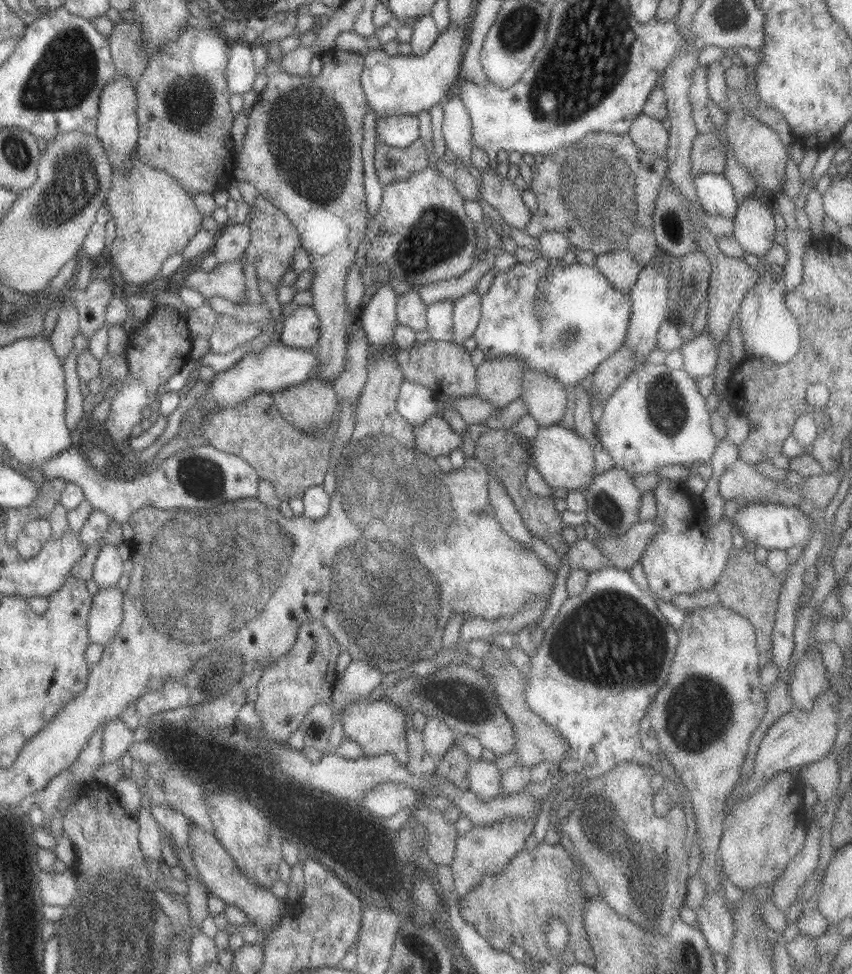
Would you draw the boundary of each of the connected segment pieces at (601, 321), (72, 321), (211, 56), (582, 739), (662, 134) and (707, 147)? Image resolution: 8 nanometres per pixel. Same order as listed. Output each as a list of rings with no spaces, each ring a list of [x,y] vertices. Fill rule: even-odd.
[[[537,254],[531,262],[515,263],[494,277],[487,292],[480,296],[480,317],[472,334],[484,360],[514,356],[527,371],[554,376],[563,388],[568,389],[622,346],[629,318],[628,293],[615,290],[594,266],[579,263],[552,266]],[[536,296],[540,298],[537,306],[534,303]]]
[[[69,301],[63,303],[56,314],[53,330],[48,336],[55,356],[62,362],[72,346],[72,340],[78,332],[78,312],[75,305]]]
[[[206,25],[187,27],[177,34],[175,40],[165,44],[146,64],[143,73],[134,84],[136,96],[136,120],[138,128],[134,154],[151,168],[161,170],[173,177],[187,196],[201,192],[211,194],[234,184],[232,139],[230,126],[233,117],[228,105],[230,92],[226,89],[225,68],[229,41]]]
[[[613,567],[600,568],[599,570],[590,572],[583,590],[577,596],[568,597],[557,612],[557,616],[553,618],[553,623],[545,631],[545,640],[539,643],[539,648],[533,656],[529,657],[529,673],[526,674],[524,701],[525,706],[540,719],[547,723],[551,728],[555,729],[567,745],[567,754],[565,758],[558,764],[558,770],[561,774],[573,775],[581,774],[583,778],[592,779],[605,774],[619,763],[637,763],[648,764],[654,761],[651,751],[646,751],[640,744],[640,736],[638,733],[639,720],[646,716],[646,710],[655,693],[659,690],[659,684],[663,684],[667,678],[667,670],[669,670],[669,662],[676,644],[678,643],[678,631],[667,624],[661,612],[657,609],[657,604],[652,600],[651,596],[642,591],[624,570],[614,569]]]
[[[642,112],[632,120],[631,126],[626,133],[637,150],[666,156],[667,130],[661,122],[645,116]]]
[[[697,133],[689,153],[691,177],[701,172],[722,174],[724,169],[724,139],[712,133]]]

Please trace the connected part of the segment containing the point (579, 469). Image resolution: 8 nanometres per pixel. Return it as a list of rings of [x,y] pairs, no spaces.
[[[561,425],[537,427],[535,436],[526,441],[530,453],[529,463],[535,467],[543,483],[550,489],[581,490],[593,482],[594,458],[592,443],[577,436]]]

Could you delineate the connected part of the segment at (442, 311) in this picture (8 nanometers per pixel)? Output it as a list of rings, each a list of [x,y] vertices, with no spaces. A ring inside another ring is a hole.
[[[443,299],[426,306],[425,324],[428,340],[449,342],[452,340],[452,301]]]

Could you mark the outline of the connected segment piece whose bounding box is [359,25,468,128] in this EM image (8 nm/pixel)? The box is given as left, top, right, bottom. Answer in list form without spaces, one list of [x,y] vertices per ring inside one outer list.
[[[448,25],[447,30],[437,36],[433,46],[422,56],[387,56],[381,49],[365,52],[359,80],[368,108],[371,107],[377,115],[374,128],[386,116],[417,115],[445,99],[452,82],[457,80],[467,30],[468,25],[463,28]]]

